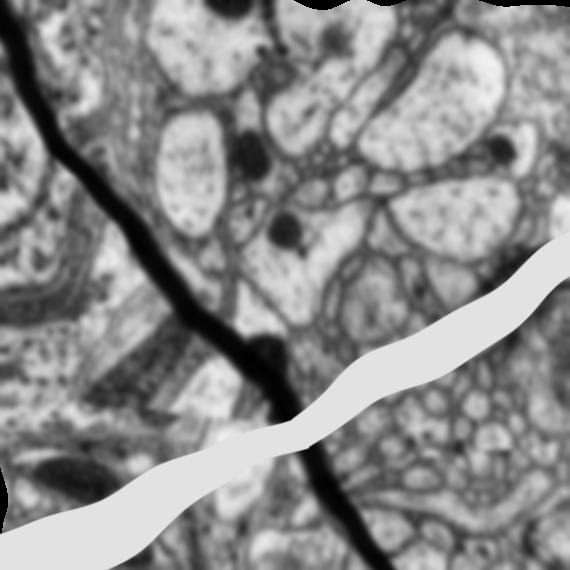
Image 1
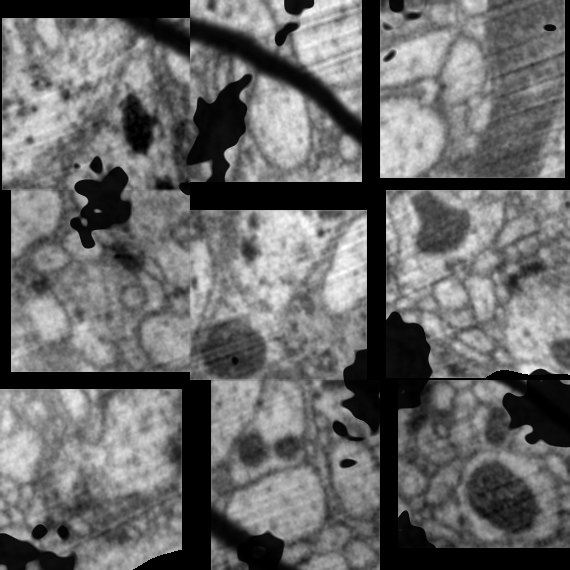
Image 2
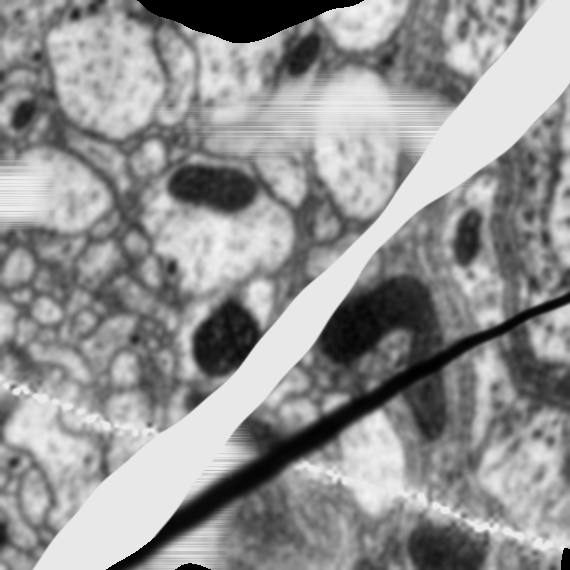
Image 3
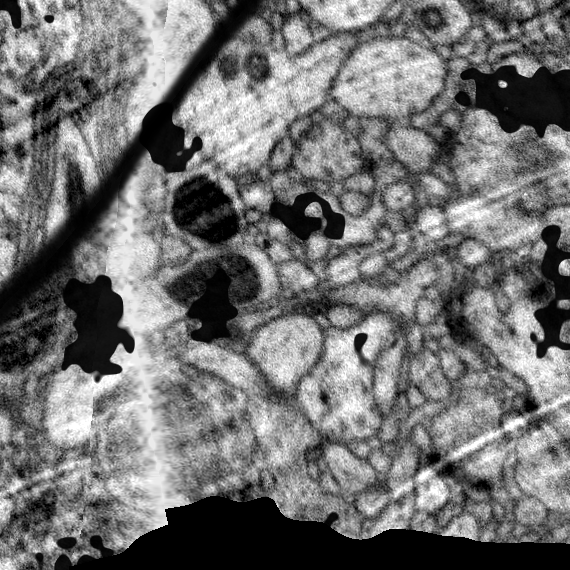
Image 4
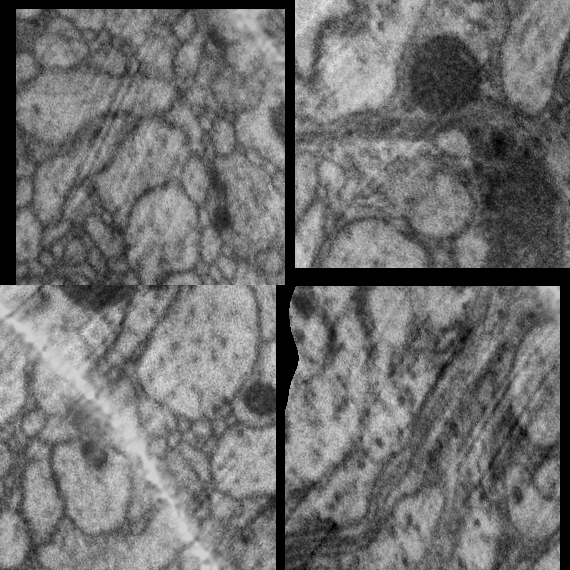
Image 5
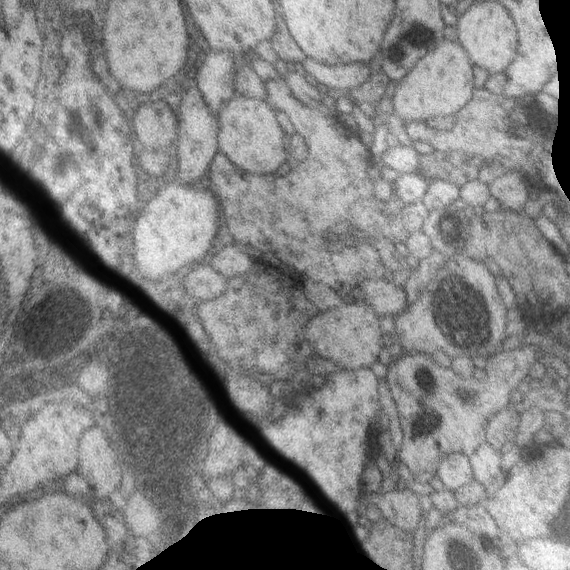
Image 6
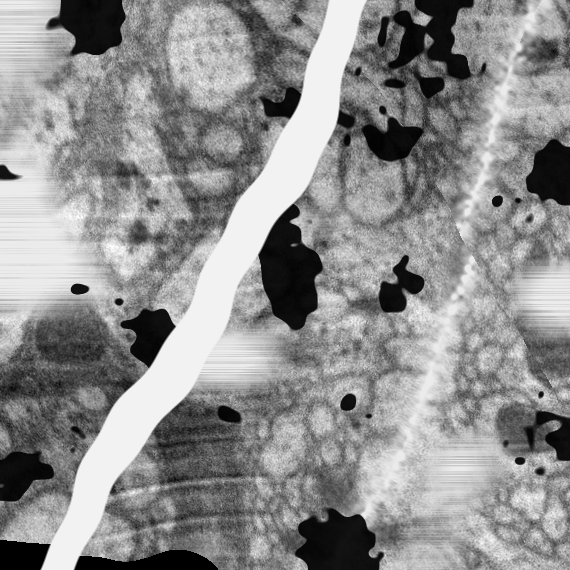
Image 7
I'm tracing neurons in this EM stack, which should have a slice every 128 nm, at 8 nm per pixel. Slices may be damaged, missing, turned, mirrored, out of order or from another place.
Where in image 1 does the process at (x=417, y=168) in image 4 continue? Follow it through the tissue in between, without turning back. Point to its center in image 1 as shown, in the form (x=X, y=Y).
(x=456, y=287)

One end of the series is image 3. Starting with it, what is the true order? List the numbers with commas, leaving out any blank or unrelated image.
3, 4, 1, 5, 7, 2, 6

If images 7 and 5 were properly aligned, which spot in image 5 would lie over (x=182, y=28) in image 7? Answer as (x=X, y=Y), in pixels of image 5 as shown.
(x=540, y=346)

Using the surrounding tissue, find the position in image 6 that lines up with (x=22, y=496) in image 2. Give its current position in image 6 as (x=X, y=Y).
(x=242, y=478)

